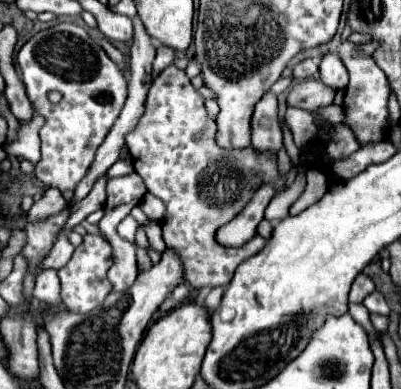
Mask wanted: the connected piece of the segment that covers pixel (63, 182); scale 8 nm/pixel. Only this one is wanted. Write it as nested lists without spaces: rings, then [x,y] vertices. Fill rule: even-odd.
[[[56,24],[34,34],[16,54],[16,62],[32,108],[44,118],[44,126],[40,128],[42,160],[34,174],[50,188],[58,188],[60,192],[74,190],[86,176],[98,146],[120,116],[128,96],[126,78],[106,56],[100,42],[76,24]],[[52,90],[62,94],[58,104],[48,100],[48,92]]]

